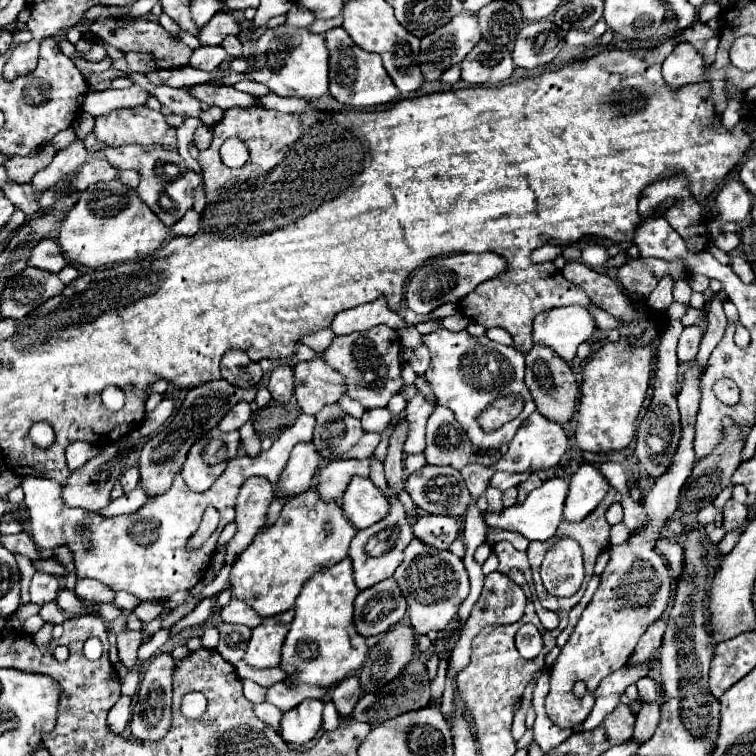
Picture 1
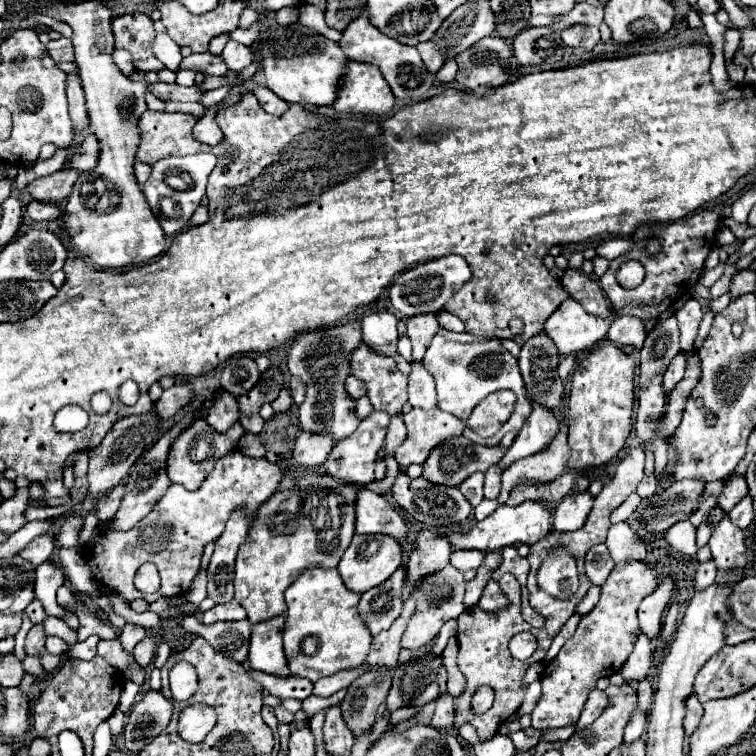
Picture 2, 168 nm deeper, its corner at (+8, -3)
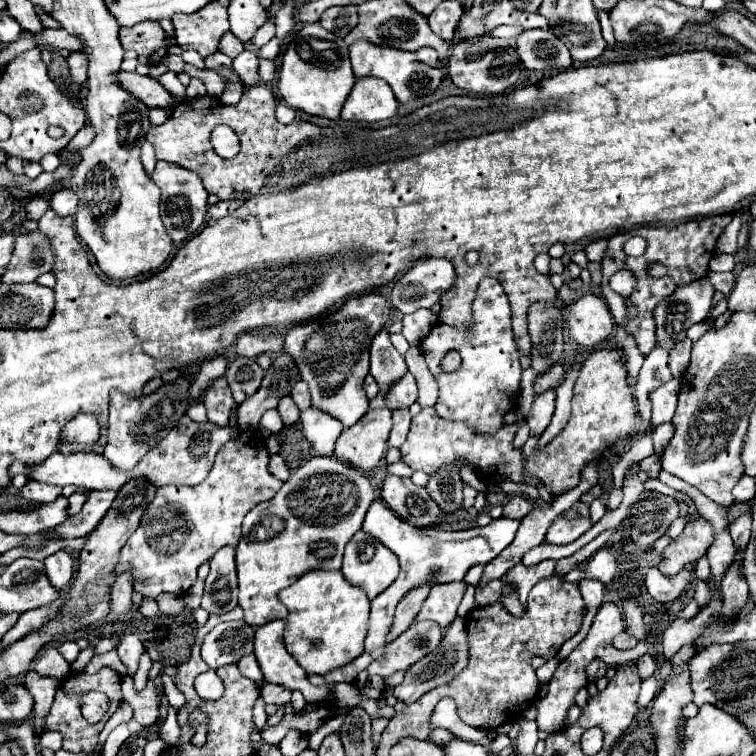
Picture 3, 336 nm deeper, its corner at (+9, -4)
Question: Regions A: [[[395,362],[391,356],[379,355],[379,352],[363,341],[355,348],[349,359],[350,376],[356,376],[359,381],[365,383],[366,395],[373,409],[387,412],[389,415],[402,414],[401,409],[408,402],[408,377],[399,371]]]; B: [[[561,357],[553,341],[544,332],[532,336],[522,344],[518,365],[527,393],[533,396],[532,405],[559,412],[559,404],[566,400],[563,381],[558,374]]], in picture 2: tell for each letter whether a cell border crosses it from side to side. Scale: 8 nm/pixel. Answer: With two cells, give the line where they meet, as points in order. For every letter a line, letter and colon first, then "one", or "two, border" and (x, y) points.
A: one
B: one

